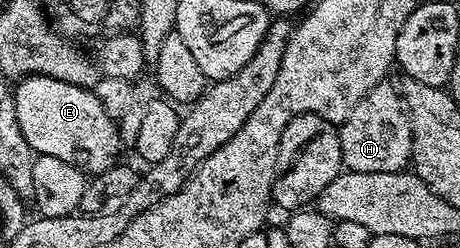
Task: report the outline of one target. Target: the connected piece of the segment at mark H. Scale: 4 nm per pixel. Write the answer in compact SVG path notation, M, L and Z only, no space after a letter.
M390 81L375 85L339 126L343 165L353 173L406 171L411 160L411 125L399 91Z

